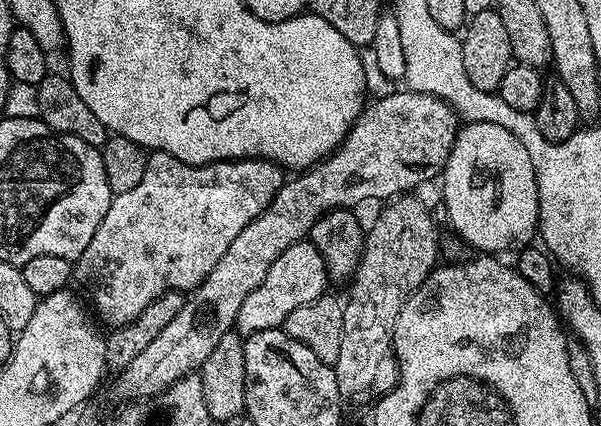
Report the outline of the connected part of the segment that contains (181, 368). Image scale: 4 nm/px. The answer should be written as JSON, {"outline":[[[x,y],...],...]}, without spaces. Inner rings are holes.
{"outline":[[[407,88],[396,90],[393,94],[384,94],[377,102],[369,101],[364,111],[356,117],[347,136],[340,141],[340,147],[332,151],[327,158],[317,162],[315,166],[289,177],[284,186],[270,200],[270,204],[256,219],[232,241],[230,248],[222,255],[222,260],[214,264],[214,269],[202,284],[185,297],[182,308],[150,344],[146,344],[146,352],[138,352],[126,368],[115,375],[116,394],[123,400],[139,400],[152,398],[166,388],[173,386],[178,380],[195,375],[202,364],[206,364],[210,352],[222,340],[224,334],[233,333],[238,316],[238,308],[242,308],[242,300],[266,280],[266,272],[270,272],[270,264],[290,248],[290,244],[305,241],[311,235],[314,224],[326,212],[360,208],[363,202],[372,202],[375,198],[395,200],[409,192],[416,192],[423,182],[431,178],[439,179],[446,168],[446,160],[450,160],[450,152],[454,148],[456,134],[462,125],[461,119],[450,104],[446,104],[438,96],[426,96],[422,92],[414,92]]]}

